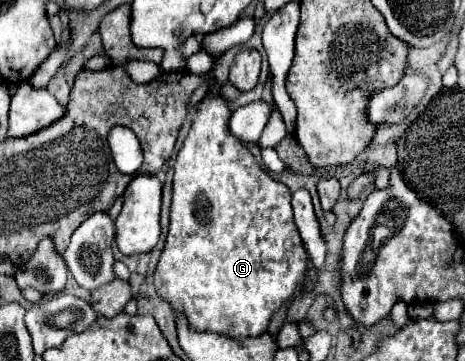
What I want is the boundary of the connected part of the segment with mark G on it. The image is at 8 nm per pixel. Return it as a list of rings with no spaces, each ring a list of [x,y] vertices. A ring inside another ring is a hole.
[[[209,93],[195,111],[193,117],[193,125],[191,131],[177,155],[177,163],[175,163],[175,177],[173,177],[173,205],[171,205],[171,225],[169,225],[169,235],[167,235],[167,243],[163,249],[163,255],[159,259],[157,271],[155,271],[155,287],[159,291],[159,295],[175,309],[175,311],[185,311],[185,315],[189,315],[189,323],[193,323],[193,327],[201,329],[201,331],[217,331],[217,333],[225,333],[233,339],[237,337],[245,337],[245,335],[261,335],[271,321],[271,315],[289,299],[297,299],[301,295],[303,289],[303,279],[307,273],[307,255],[299,237],[299,231],[293,223],[293,209],[291,209],[291,193],[289,189],[275,181],[273,177],[269,177],[259,163],[255,161],[255,157],[251,155],[251,151],[229,133],[227,127],[229,125],[229,117],[231,117],[231,109],[225,103],[221,93]]]

